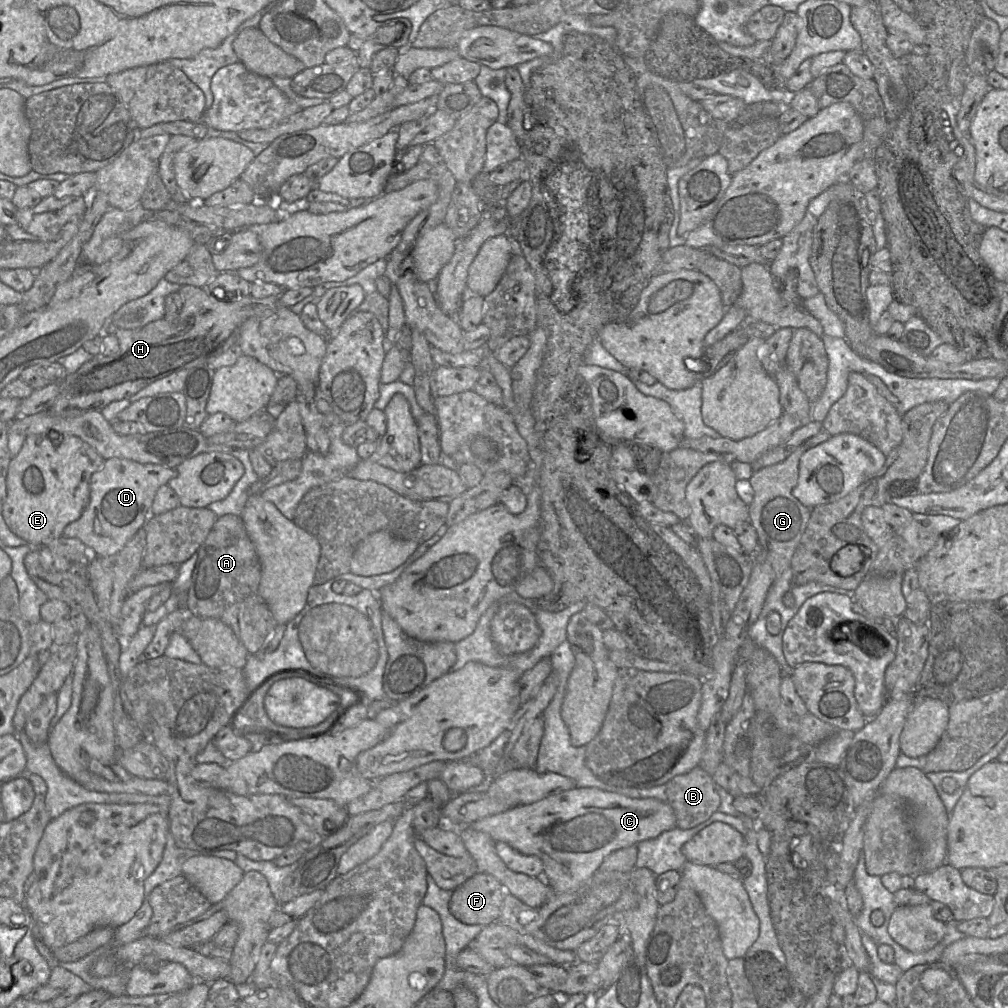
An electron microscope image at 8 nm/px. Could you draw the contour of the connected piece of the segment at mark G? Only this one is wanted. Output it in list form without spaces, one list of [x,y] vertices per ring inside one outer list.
[[[803,444],[784,461],[754,472],[749,479],[754,490],[754,498],[749,505],[749,521],[757,531],[759,547],[765,550],[775,577],[791,568],[793,554],[811,517],[811,509],[793,495],[799,478],[800,459],[806,451]]]

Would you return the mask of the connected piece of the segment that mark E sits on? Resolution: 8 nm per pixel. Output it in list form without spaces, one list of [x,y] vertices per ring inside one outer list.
[[[50,431],[26,436],[21,450],[10,461],[6,476],[7,495],[2,517],[8,527],[33,547],[62,536],[64,528],[78,519],[88,505],[91,477],[101,469],[104,461],[90,445],[74,435]]]

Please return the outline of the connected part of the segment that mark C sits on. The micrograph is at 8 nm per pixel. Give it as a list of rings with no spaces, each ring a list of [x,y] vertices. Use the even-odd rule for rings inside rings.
[[[575,787],[529,805],[519,805],[507,811],[486,816],[470,824],[477,830],[502,841],[525,855],[538,856],[544,865],[543,878],[553,891],[572,893],[599,870],[603,861],[614,851],[655,838],[676,827],[672,807],[656,798],[632,798],[596,787]]]

